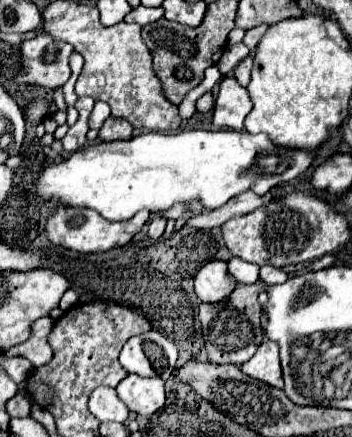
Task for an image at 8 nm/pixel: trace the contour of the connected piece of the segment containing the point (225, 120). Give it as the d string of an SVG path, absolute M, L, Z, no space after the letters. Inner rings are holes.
M225 76L219 82L219 94L213 110L213 124L217 128L243 130L245 116L251 112L251 98L233 76Z

